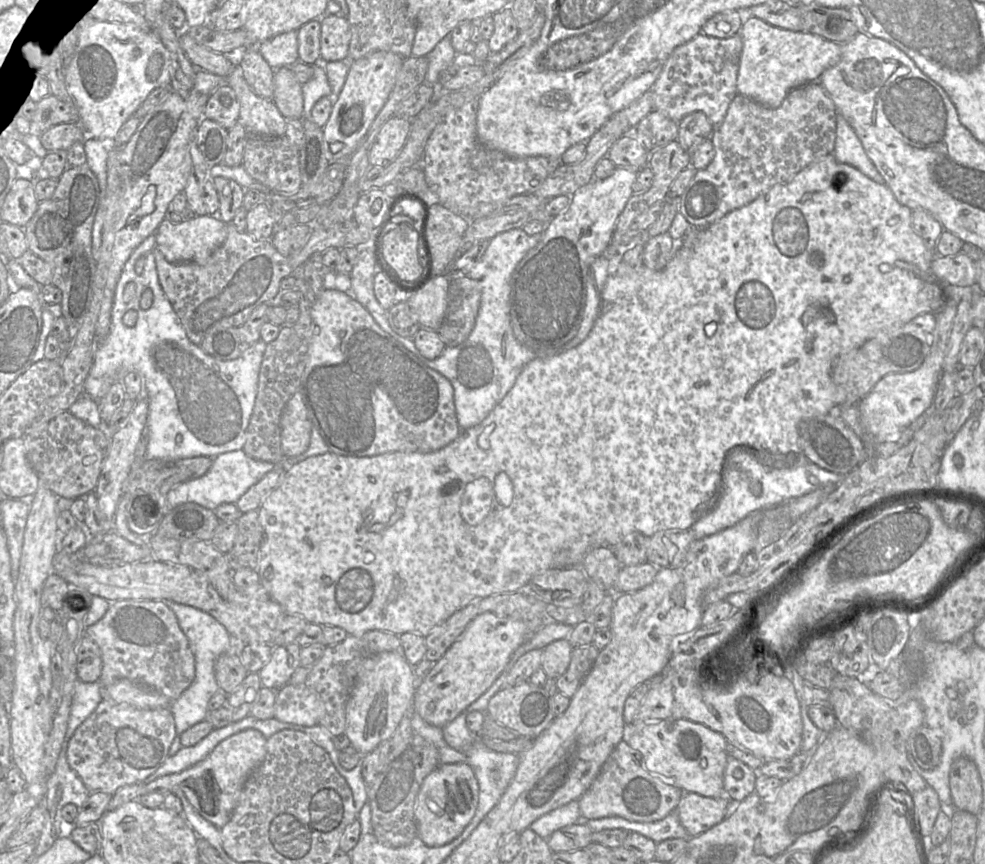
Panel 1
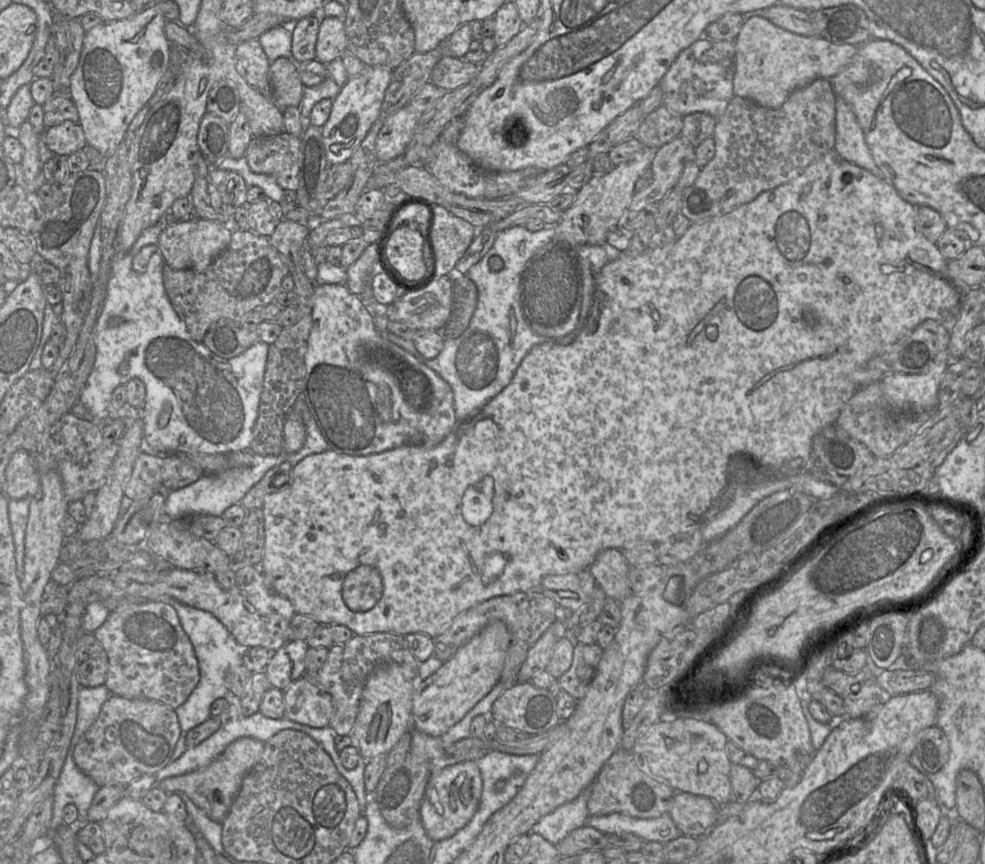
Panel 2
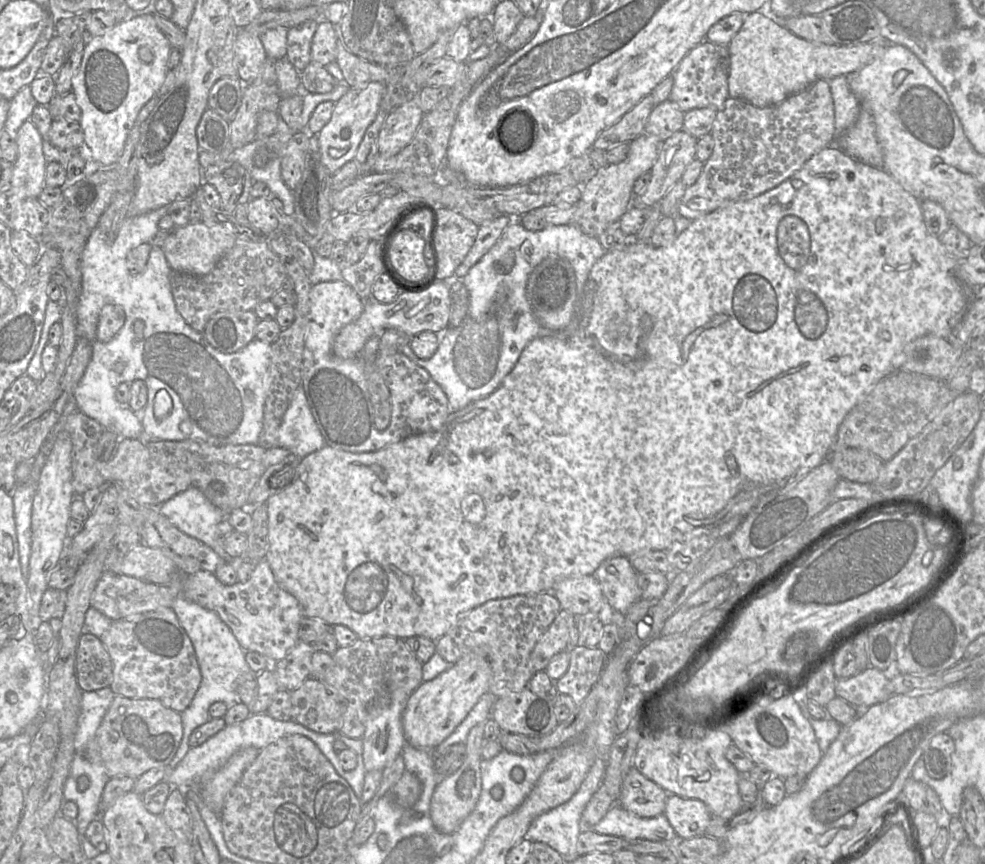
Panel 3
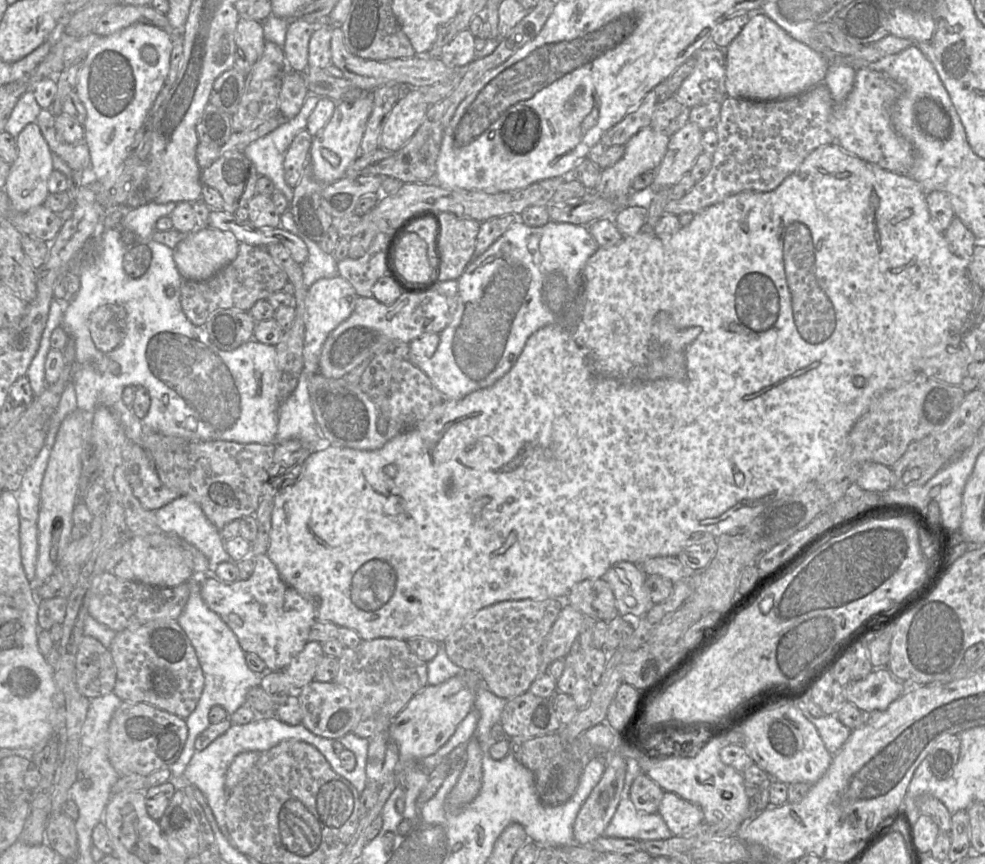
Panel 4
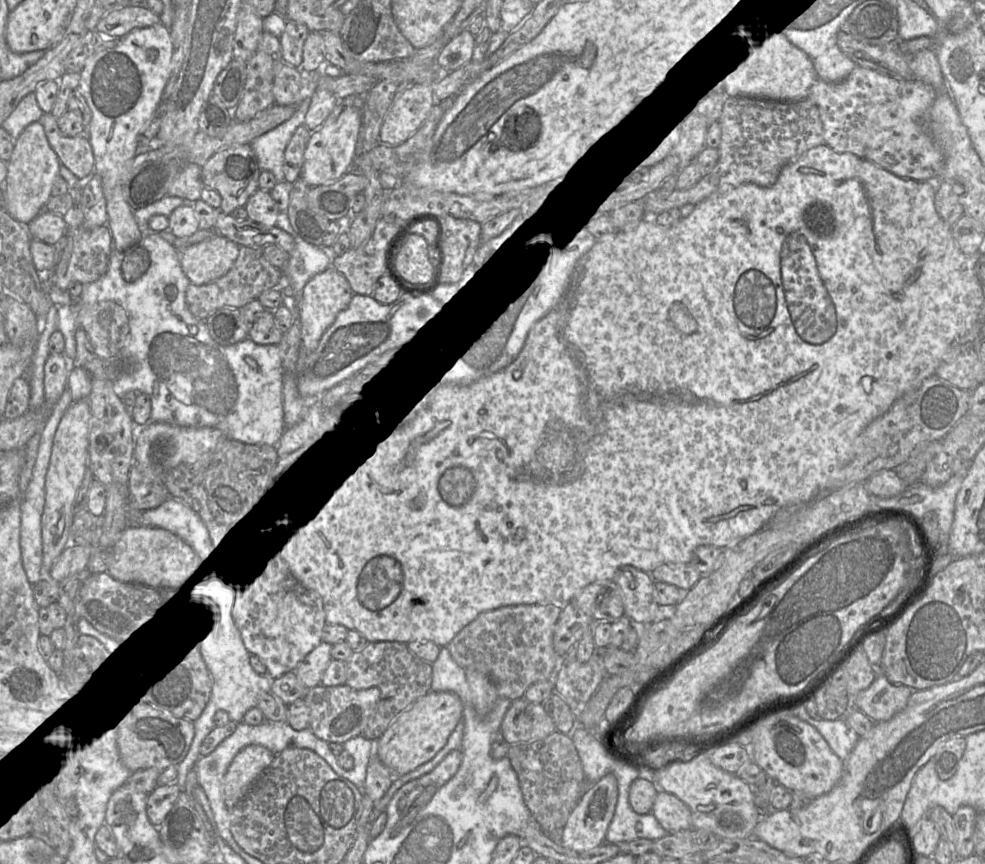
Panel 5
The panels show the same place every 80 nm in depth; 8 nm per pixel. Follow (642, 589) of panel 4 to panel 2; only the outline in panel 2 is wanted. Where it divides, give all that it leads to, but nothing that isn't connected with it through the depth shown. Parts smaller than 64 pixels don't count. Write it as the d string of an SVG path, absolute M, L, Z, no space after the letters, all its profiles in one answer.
M615 548L602 550L588 567L607 598L619 603L631 594L629 570L630 566L622 551Z

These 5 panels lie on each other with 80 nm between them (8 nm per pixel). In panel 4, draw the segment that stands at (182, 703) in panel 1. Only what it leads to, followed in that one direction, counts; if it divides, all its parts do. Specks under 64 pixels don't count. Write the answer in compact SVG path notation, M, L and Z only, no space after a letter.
M195 576L187 581L190 587L190 595L177 619L195 649L204 674L205 684L196 709L186 719L188 738L184 749L179 759L170 767L172 772L170 780L174 780L176 785L180 785L184 779L184 772L196 751L195 742L197 737L210 725L209 712L211 708L221 706L227 711L228 715L233 714L243 705L247 705L246 696L248 691L253 687L260 686L263 677L263 673L254 673L250 670L246 663L246 653L241 648L234 632L203 601L201 597L201 579L201 576Z

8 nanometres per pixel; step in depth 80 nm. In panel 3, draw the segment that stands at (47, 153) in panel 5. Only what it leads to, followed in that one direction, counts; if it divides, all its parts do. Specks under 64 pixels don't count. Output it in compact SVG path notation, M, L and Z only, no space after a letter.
M27 120L16 134L18 156L13 163L11 189L20 196L38 198L45 187L47 162L43 153L43 138L36 126Z

